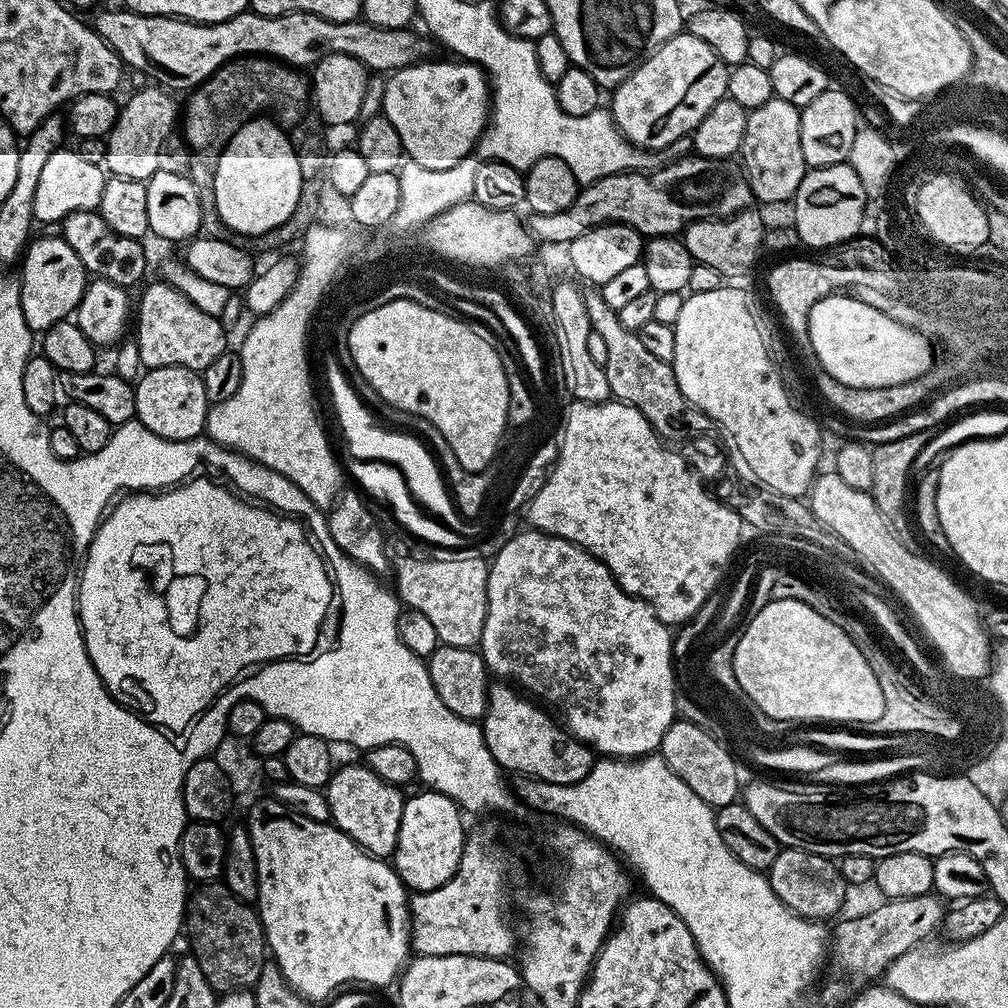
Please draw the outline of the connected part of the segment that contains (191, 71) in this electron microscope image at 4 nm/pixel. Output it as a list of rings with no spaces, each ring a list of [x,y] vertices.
[[[112,8],[94,19],[97,34],[116,51],[129,69],[153,76],[165,89],[191,90],[214,74],[222,65],[239,56],[271,56],[301,70],[307,69],[330,54],[358,58],[365,68],[376,74],[391,74],[429,59],[433,41],[427,35],[406,28],[379,28],[362,18],[334,22],[309,12],[288,12],[284,16],[263,16],[251,10],[217,24],[200,24],[181,20],[179,16],[151,16]]]

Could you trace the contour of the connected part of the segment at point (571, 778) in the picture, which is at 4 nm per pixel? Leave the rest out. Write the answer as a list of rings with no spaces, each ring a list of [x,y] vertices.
[[[508,682],[493,683],[488,689],[488,709],[484,712],[482,727],[484,741],[490,754],[496,759],[496,763],[505,773],[516,772],[515,774],[520,776],[534,776],[538,780],[545,780],[551,784],[577,784],[582,778],[586,778],[594,763],[593,749],[571,736],[555,719],[552,721],[547,716],[549,713],[539,703],[531,699],[523,700],[523,698],[528,699]]]

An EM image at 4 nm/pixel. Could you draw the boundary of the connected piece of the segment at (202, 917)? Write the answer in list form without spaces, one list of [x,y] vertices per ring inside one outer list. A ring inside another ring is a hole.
[[[206,882],[197,888],[185,907],[184,927],[196,964],[218,994],[251,989],[265,966],[268,954],[259,913],[245,901],[229,895],[222,882]]]

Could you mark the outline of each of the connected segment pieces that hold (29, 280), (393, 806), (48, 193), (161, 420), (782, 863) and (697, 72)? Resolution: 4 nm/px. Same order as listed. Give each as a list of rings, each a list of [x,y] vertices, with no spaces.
[[[60,234],[44,236],[41,240],[33,239],[24,249],[23,264],[24,269],[18,275],[22,314],[28,329],[34,334],[42,334],[59,320],[67,320],[75,313],[82,302],[82,294],[90,276],[84,271],[78,254],[70,250]]]
[[[360,764],[337,767],[328,779],[326,795],[331,823],[372,856],[388,858],[396,851],[406,796],[397,785],[386,782],[371,768]]]
[[[61,146],[57,152],[50,154],[50,159],[46,162],[42,174],[38,177],[38,186],[34,190],[34,221],[40,224],[59,225],[66,217],[75,212],[94,212],[97,211],[102,202],[102,190],[106,179],[106,172],[103,167],[94,162],[82,158],[82,154],[75,147]]]
[[[178,366],[149,368],[143,374],[145,376],[134,384],[136,420],[167,440],[197,439],[205,431],[210,407],[203,375]]]
[[[781,847],[778,858],[774,858],[772,867],[766,872],[774,894],[780,901],[799,916],[817,922],[828,922],[828,919],[844,904],[844,875],[835,859],[810,854],[801,848]]]
[[[687,30],[671,36],[657,52],[641,60],[640,65],[611,93],[610,111],[618,130],[636,148],[650,152],[658,152],[661,148],[669,148],[678,138],[689,135],[706,118],[710,106],[714,102],[725,99],[728,90],[728,74],[730,68],[720,59],[719,54],[702,38],[694,38]]]

